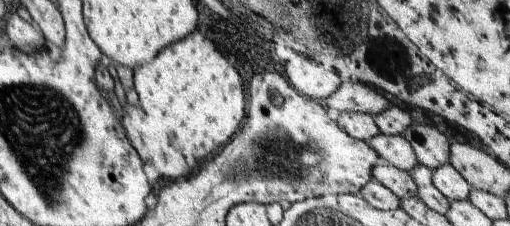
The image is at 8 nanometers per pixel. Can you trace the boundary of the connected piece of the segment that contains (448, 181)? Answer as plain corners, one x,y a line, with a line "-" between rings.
446,165
432,169
432,181
435,188
450,201
462,201
470,196
472,186
453,168
453,165

